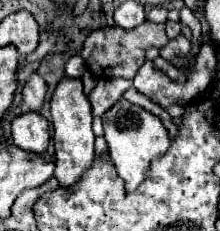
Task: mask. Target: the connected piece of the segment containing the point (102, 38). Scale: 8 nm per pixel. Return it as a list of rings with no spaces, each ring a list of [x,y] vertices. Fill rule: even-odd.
[[[144,21],[142,25],[138,25],[136,29],[120,29],[118,25],[112,27],[100,27],[96,31],[92,31],[86,41],[84,47],[80,51],[82,59],[88,63],[90,71],[96,77],[124,77],[124,79],[134,79],[138,67],[144,61],[144,53],[148,47],[162,47],[168,43],[164,25],[156,25],[150,21]]]

